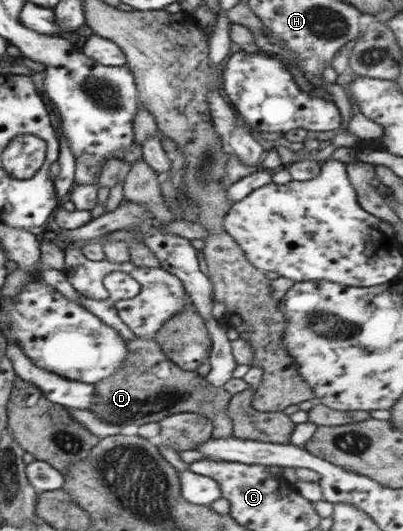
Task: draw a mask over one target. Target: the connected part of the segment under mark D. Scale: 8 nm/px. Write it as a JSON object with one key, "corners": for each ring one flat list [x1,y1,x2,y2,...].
{"corners":[[154,338,129,340,125,345,127,355,123,365,117,370,116,374,111,374,94,385,94,390,97,393,97,403,89,408,90,412,94,412,102,422,116,424,120,427,130,426,130,424,142,426,142,424,148,424,148,422,159,422,159,420,173,414,194,412,208,417,213,422,215,429,211,438,233,436,233,422,227,413,227,406,233,394,226,391,223,386,213,387,208,384,205,377,197,371,182,370,175,362,167,358,158,341]]}

